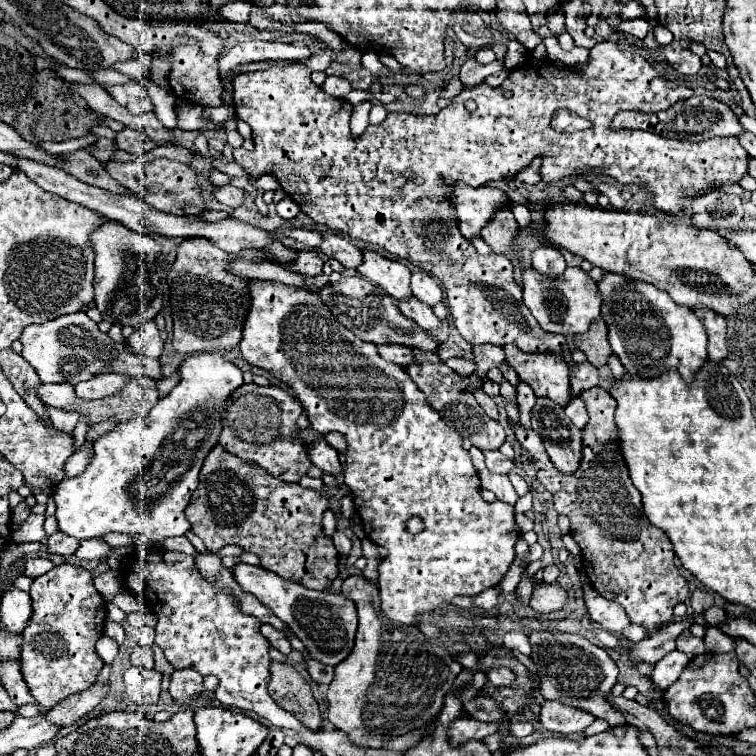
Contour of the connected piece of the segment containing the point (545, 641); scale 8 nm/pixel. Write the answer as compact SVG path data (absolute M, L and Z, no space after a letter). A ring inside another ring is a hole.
M530 633L532 643L532 661L538 667L538 673L542 677L542 693L548 701L562 701L570 707L584 709L592 713L594 717L606 719L610 725L624 725L622 713L618 713L604 695L610 693L610 689L616 685L618 667L614 659L608 655L608 651L596 647L586 637L572 635L572 633Z

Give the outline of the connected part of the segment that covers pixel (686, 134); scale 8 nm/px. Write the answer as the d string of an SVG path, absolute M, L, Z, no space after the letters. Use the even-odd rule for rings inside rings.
M690 97L682 103L676 103L674 107L654 113L654 115L646 115L646 113L634 113L634 111L622 111L614 117L614 123L610 123L610 127L614 129L642 129L642 131L650 131L656 135L666 135L670 139L682 139L682 141L690 141L690 143L698 143L704 139L712 139L712 137L720 137L720 135L740 135L744 129L738 121L738 117L732 113L732 109L712 97Z

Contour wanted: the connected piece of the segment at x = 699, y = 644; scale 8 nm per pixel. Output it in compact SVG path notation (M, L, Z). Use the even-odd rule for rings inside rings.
M686 629L678 639L676 639L676 651L682 651L686 655L702 655L704 651L704 641L698 637L692 637L690 629Z

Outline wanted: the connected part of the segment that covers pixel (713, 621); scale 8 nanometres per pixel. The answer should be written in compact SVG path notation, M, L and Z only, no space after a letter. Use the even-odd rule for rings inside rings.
M714 605L714 607L710 607L710 609L706 609L702 615L704 615L706 623L708 623L708 625L712 625L712 627L718 627L718 623L726 619L724 609L722 609L722 607L716 607L716 605Z

